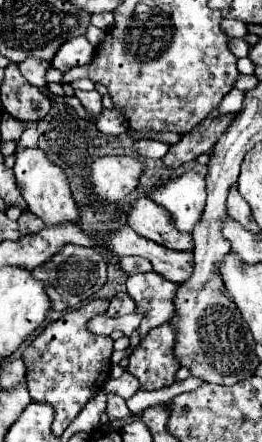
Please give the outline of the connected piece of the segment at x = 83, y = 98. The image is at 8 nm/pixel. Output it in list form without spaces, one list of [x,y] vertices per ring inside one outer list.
[[[76,89],[74,95],[80,99],[80,103],[84,105],[84,109],[88,111],[88,115],[92,115],[92,117],[100,115],[100,111],[102,111],[102,99],[100,99],[98,91],[80,91],[80,89]]]

